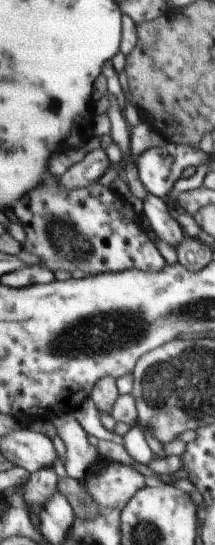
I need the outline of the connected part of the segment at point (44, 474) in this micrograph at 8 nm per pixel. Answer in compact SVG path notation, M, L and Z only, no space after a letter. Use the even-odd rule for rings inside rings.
M41 468L33 472L24 485L24 502L30 520L40 528L40 511L46 502L58 491L58 476L53 468Z

